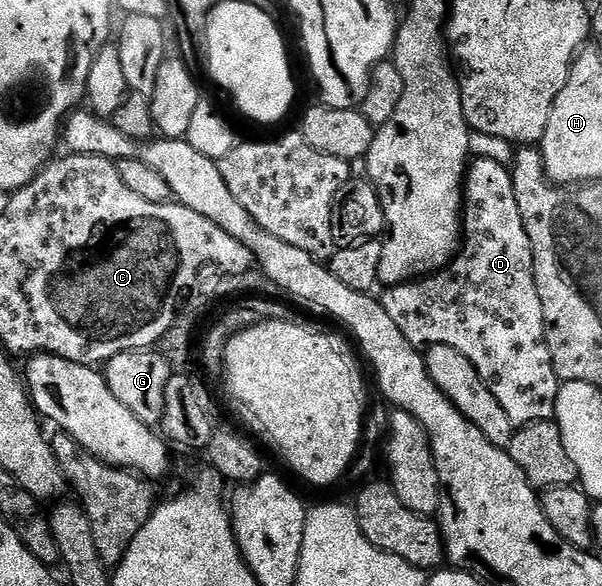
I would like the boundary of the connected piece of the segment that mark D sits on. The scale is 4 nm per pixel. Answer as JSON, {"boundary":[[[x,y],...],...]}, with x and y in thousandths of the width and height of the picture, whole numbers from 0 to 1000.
{"boundary":[[[787,271],[777,282],[772,312],[769,316],[769,415],[754,437],[752,445],[729,464],[718,464],[714,471],[701,471],[696,478],[681,478],[678,485],[654,485],[640,500],[631,500],[630,510],[636,529],[643,529],[656,556],[663,556],[669,577],[683,584],[694,597],[704,597],[716,590],[749,590],[762,597],[782,625],[802,645],[809,666],[822,672],[822,686],[836,693],[836,706],[849,713],[854,727],[880,724],[882,720],[902,720],[919,717],[925,708],[925,674],[934,659],[922,638],[922,625],[915,618],[915,597],[909,590],[905,575],[905,551],[902,549],[902,515],[895,515],[895,495],[889,488],[889,468],[885,466],[885,428],[882,427],[882,406],[875,406],[875,392],[869,392],[869,372],[862,365],[862,352],[855,346],[855,317],[852,316],[852,295],[841,282],[816,273]]]}

